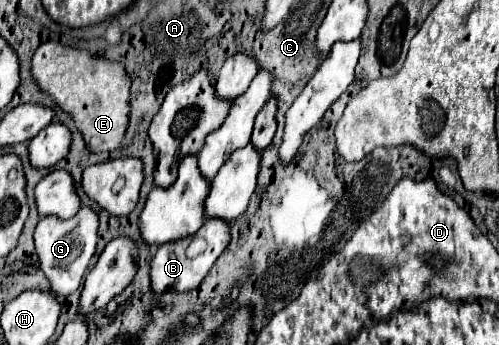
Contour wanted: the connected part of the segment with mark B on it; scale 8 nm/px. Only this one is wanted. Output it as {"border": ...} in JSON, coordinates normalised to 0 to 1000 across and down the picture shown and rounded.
{"border":[[[427,629],[427,635],[415,635],[395,675],[375,681],[371,693],[359,693],[347,704],[319,710],[303,757],[307,838],[315,849],[331,849],[331,843],[379,843],[395,832],[407,814],[407,803],[419,791],[419,780],[427,774],[431,751],[451,728],[459,704],[459,670],[463,670],[459,646]]]}

